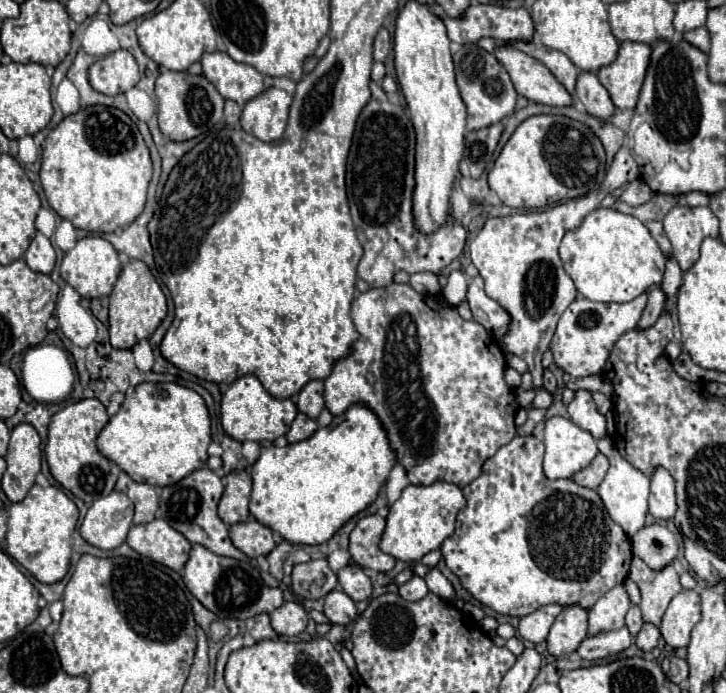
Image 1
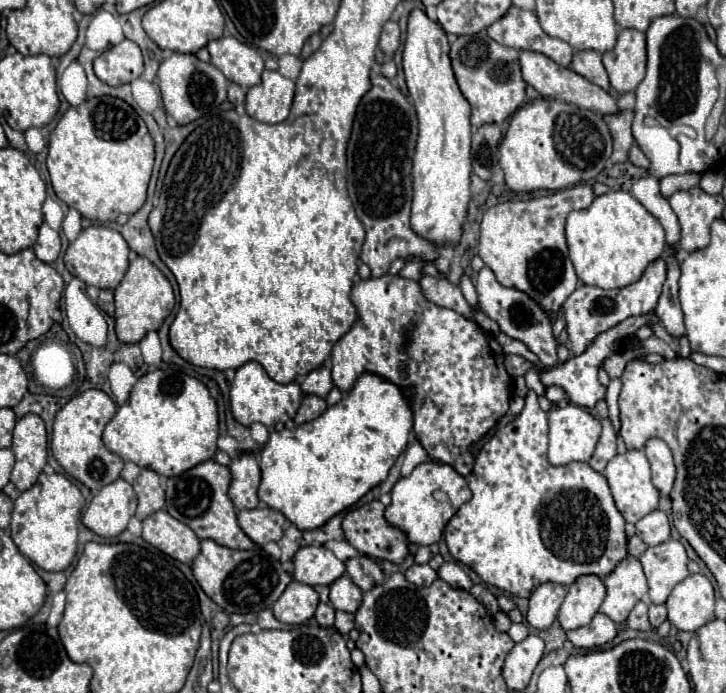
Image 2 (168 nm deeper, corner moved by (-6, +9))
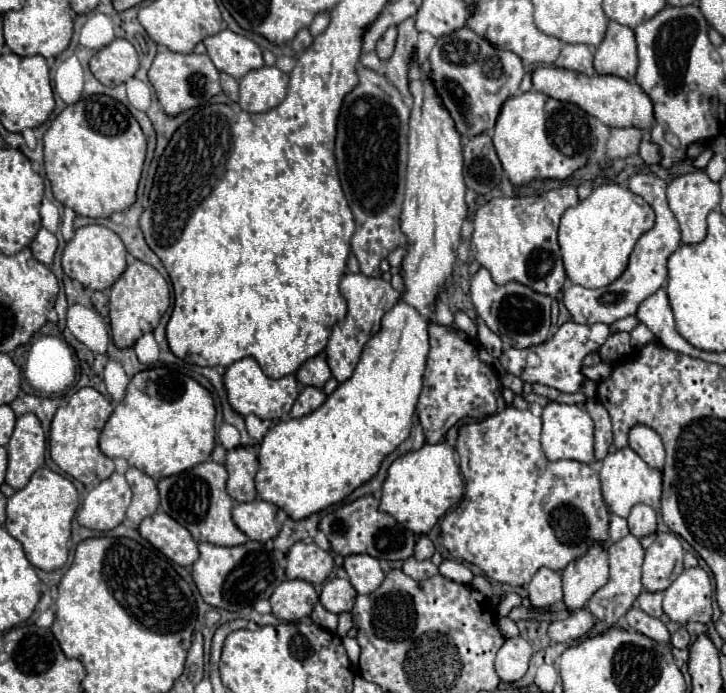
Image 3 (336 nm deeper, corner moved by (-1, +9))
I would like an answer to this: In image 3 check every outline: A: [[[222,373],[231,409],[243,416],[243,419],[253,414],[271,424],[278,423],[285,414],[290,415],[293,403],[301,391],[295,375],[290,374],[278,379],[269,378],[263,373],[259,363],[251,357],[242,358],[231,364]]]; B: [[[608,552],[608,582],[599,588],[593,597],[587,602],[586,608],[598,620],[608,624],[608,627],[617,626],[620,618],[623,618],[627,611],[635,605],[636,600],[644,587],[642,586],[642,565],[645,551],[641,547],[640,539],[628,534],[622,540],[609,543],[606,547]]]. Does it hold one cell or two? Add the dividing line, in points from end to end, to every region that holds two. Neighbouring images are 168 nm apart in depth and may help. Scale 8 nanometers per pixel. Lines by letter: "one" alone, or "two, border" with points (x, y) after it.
A: one
B: one

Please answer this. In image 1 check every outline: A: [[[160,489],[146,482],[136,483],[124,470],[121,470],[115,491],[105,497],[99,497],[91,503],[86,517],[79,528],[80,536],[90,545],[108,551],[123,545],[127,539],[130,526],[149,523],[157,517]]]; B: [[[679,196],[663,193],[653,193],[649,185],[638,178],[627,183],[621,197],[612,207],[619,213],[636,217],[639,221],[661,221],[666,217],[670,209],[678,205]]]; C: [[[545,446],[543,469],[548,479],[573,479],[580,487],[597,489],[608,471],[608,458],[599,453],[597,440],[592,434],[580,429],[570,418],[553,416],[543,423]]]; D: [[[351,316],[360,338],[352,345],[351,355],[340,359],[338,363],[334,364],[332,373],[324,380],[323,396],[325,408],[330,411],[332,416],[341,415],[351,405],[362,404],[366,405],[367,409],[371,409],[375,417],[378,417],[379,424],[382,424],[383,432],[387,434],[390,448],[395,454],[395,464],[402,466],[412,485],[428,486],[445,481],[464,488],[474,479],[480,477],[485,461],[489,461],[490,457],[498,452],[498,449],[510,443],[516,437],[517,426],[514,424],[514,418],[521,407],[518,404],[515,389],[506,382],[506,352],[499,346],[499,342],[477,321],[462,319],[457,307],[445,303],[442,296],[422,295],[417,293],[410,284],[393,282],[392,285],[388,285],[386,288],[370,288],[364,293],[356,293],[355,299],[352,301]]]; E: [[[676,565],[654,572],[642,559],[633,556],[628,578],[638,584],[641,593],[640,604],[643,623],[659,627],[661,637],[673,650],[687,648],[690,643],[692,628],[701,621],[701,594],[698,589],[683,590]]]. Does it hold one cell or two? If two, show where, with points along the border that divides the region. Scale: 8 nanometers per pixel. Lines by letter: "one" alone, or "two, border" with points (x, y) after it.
A: two, border (115, 490), (122, 492), (133, 503), (133, 523)
B: two, border (654, 193), (648, 200), (636, 206), (618, 200)
C: two, border (599, 453), (588, 466), (578, 470), (570, 478)
D: one
E: two, border (683, 590), (667, 604), (659, 626)

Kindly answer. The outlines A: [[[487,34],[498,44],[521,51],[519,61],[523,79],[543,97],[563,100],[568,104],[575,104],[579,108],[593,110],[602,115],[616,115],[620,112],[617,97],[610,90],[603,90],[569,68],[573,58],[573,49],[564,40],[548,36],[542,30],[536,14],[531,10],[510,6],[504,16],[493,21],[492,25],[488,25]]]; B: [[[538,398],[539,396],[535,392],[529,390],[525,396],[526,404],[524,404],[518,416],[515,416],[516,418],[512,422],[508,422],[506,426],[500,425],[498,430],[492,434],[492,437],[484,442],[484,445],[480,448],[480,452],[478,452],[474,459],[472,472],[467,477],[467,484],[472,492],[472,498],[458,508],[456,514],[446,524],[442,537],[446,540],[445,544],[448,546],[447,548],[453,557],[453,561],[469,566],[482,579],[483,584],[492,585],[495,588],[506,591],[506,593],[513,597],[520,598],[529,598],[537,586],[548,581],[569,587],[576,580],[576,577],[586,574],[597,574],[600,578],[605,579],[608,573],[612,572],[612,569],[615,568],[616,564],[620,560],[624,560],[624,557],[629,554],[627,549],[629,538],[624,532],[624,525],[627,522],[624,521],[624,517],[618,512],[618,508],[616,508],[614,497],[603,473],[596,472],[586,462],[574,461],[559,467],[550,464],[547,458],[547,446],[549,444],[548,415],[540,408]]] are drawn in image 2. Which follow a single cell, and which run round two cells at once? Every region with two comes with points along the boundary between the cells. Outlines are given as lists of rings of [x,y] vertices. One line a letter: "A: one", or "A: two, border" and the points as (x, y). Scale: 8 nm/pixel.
A: two, border (521, 51), (531, 50), (543, 53), (558, 64), (568, 68)
B: one

